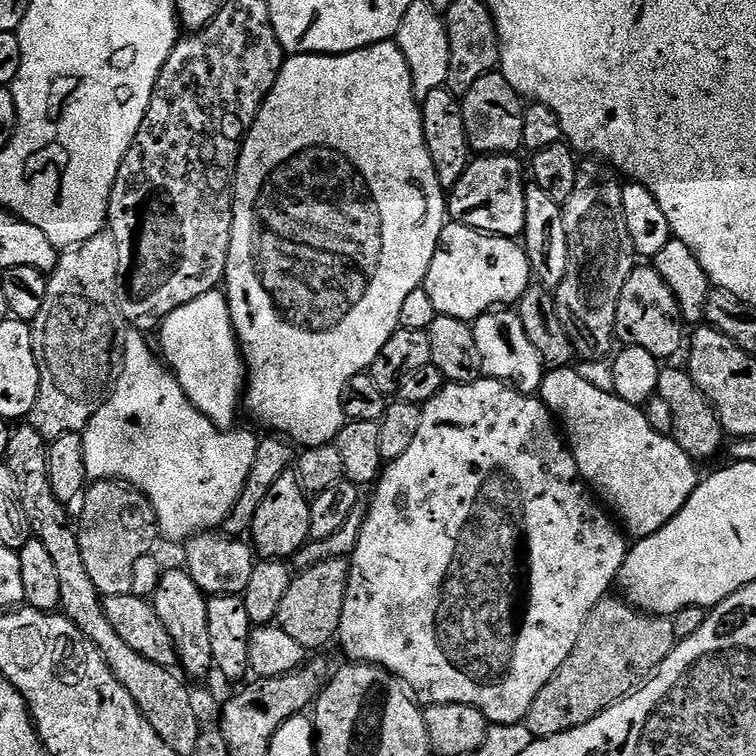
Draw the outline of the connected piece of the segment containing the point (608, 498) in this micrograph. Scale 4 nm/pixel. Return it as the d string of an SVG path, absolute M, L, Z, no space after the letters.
M575 367L545 371L538 399L558 421L566 443L572 449L572 457L580 471L581 480L611 509L629 537L644 540L654 534L659 528L670 523L694 494L698 483L697 461L691 460L671 436L658 434L658 430L650 426L650 422L637 405L618 398L615 392L598 389L593 383L582 378L582 374Z

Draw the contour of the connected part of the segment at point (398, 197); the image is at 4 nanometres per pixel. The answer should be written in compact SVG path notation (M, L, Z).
M383 40L353 52L343 52L340 56L289 55L281 63L272 92L264 99L264 105L244 137L244 147L240 150L232 202L232 237L222 281L223 291L228 298L232 329L236 332L236 342L244 357L246 395L242 404L246 412L248 408L249 414L258 423L265 424L268 430L297 445L300 443L304 448L333 443L340 433L340 427L346 423L342 410L342 390L346 382L350 382L350 378L359 372L368 372L371 364L380 360L381 345L364 344L364 320L360 317L360 311L365 308L373 312L372 320L380 332L387 333L397 323L406 294L423 285L430 262L434 262L438 233L444 229L445 223L446 190L438 182L434 162L430 162L430 150L426 150L420 104L412 88L410 66L406 66L406 58L400 47L392 40Z

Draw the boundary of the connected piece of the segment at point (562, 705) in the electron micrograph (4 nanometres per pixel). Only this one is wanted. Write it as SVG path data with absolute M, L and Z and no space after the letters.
M612 594L605 596L597 602L594 610L590 610L586 622L582 622L582 634L578 634L578 642L574 642L570 658L566 658L566 662L558 666L554 678L550 678L550 682L546 682L542 690L538 690L538 698L534 698L534 706L530 706L526 721L530 734L533 738L543 738L569 732L572 728L590 722L595 716L635 692L676 649L677 643L672 618L649 616L647 612L639 612L633 608L623 598Z

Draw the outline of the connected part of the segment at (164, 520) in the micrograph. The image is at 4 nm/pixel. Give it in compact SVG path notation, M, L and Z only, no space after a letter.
M140 330L123 333L122 363L114 387L82 433L86 474L92 482L114 480L141 492L147 507L152 507L149 508L151 515L157 518L159 535L164 540L187 542L197 533L219 529L225 518L232 513L232 507L238 502L238 494L242 494L242 486L246 486L250 466L254 466L258 436L252 432L222 429L210 422L210 418L201 416L154 348L152 353L144 336L145 333Z

